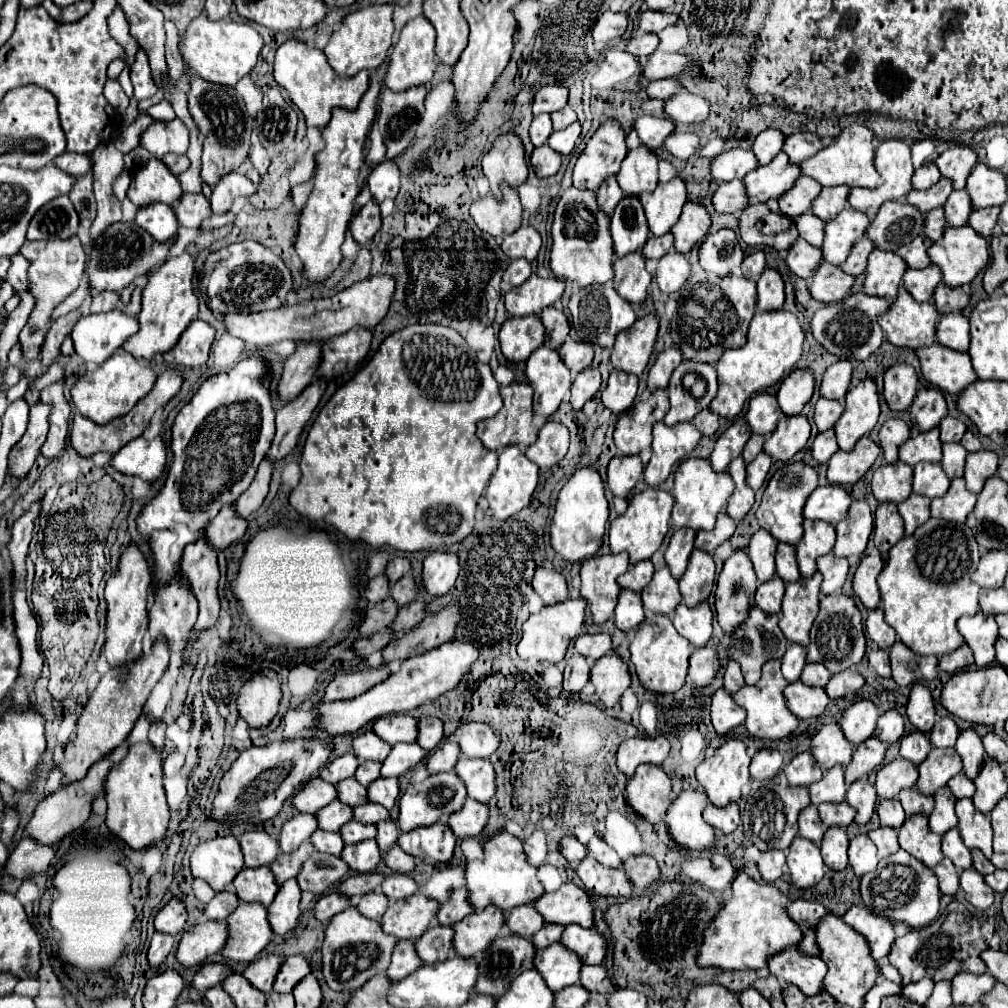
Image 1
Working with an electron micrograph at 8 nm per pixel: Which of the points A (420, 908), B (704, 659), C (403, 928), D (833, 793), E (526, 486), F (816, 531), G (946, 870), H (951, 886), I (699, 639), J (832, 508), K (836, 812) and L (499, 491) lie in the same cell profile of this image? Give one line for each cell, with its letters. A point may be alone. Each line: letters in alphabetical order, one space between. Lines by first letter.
A C
B
D
E L
F
G H
I
J
K

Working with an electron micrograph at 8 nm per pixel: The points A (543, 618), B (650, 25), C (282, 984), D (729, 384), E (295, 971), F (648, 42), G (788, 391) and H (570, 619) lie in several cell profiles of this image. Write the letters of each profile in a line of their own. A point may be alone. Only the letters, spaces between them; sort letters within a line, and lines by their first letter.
A H
B
C E
D
F
G

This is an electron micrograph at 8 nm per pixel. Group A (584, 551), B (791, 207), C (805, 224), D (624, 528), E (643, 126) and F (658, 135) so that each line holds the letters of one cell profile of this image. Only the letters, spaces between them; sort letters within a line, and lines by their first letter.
A
B
C
D
E F

